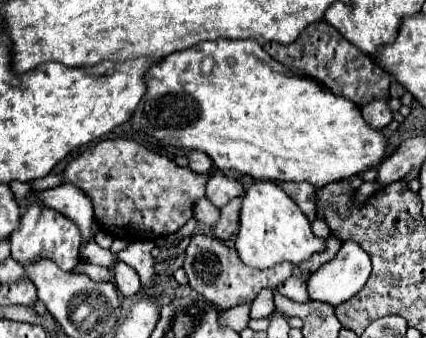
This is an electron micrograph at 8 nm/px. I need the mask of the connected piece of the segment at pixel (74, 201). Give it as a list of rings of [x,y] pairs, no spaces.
[[[62,184],[62,186],[40,192],[38,198],[40,198],[38,204],[44,204],[52,210],[56,208],[58,212],[72,218],[78,224],[78,228],[82,230],[84,242],[90,238],[90,234],[92,234],[90,226],[94,220],[94,206],[92,206],[92,200],[86,192],[82,192],[74,184]]]

